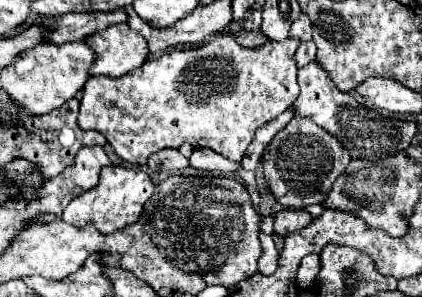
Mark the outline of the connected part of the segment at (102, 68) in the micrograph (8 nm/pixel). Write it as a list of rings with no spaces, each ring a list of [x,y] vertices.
[[[112,24],[102,34],[92,34],[84,40],[96,52],[96,74],[124,76],[132,68],[146,62],[148,46],[142,36],[136,36],[126,24]]]

